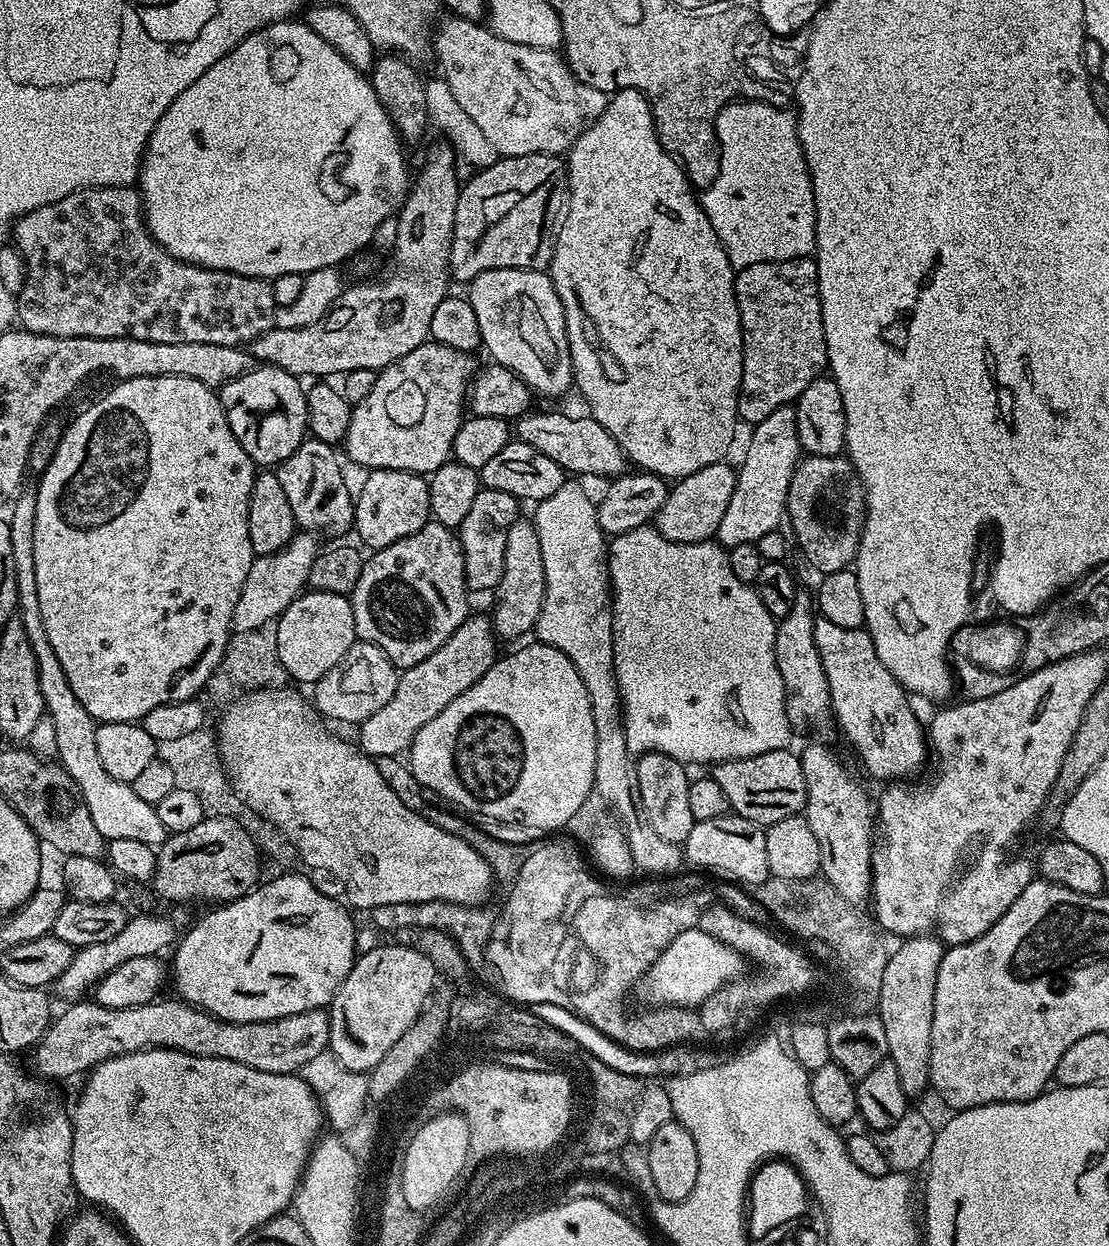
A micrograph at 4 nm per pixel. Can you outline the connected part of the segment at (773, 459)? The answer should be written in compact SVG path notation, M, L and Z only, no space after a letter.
M787 404L778 410L774 410L774 414L762 418L762 422L755 425L750 450L747 451L745 460L739 464L736 473L734 495L730 498L730 506L726 506L726 514L722 518L715 535L715 539L725 549L742 546L743 544L756 545L758 538L763 538L765 534L775 532L781 527L780 520L782 524L788 511L788 487L792 481L796 465L800 463L801 459L802 449L798 438L796 409L793 405Z

